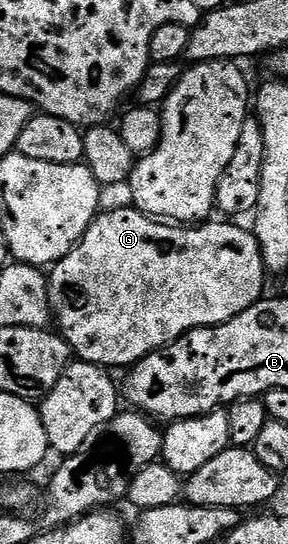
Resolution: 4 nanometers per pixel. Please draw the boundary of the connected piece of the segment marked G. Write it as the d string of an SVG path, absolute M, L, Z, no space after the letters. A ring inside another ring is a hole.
M133 208L127 210L110 210L99 213L94 222L84 232L81 240L73 246L59 262L55 262L48 274L48 297L52 311L53 321L56 323L57 333L62 335L71 351L81 361L91 362L97 366L127 366L131 367L141 358L148 357L152 352L169 346L170 343L181 338L190 330L198 330L201 326L219 326L222 322L227 322L236 317L240 312L244 312L252 303L259 301L263 297L262 289L266 286L268 271L266 265L262 263L260 256L260 244L254 238L249 229L241 230L238 226L233 226L233 221L218 220L214 222L207 220L201 224L167 224L162 220L155 220L149 214L141 214Z

